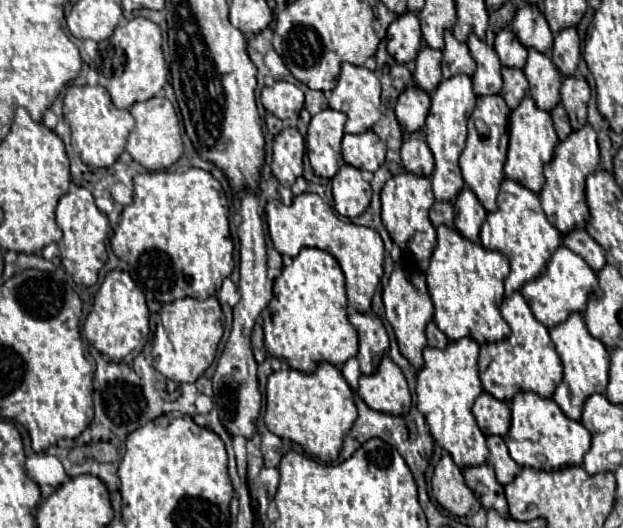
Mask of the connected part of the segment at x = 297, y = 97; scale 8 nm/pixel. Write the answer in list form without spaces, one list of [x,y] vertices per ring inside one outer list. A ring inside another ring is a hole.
[[[276,81],[272,87],[264,87],[260,101],[268,113],[282,121],[298,119],[304,109],[304,93],[288,81]]]

